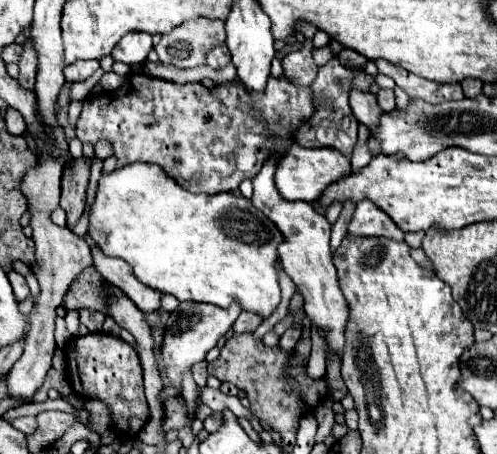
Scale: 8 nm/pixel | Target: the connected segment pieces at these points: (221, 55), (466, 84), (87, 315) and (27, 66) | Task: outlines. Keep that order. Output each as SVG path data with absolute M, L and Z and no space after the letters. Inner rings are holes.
M217 45L217 47L211 49L211 53L207 55L207 65L211 65L213 69L225 67L229 61L231 61L231 55L229 55L229 49L227 49L225 45Z
M465 79L463 83L461 83L461 87L463 87L463 91L465 91L465 97L477 97L479 93L481 93L481 81L477 81L477 79Z
M79 309L79 319L81 319L81 323L83 323L91 333L101 333L103 321L105 321L105 313L91 311L91 309Z
M27 39L25 43L25 51L19 59L19 85L25 89L25 91L33 91L35 87L35 73L37 73L37 55L35 55L35 49L31 45L31 41Z

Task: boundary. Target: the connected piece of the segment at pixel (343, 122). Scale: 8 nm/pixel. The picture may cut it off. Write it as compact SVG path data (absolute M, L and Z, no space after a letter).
M337 41L329 43L335 51L335 57L318 69L315 83L311 89L315 91L315 113L309 121L303 121L295 131L295 141L301 147L333 147L341 151L345 157L351 157L351 151L357 143L357 119L349 107L349 89L351 89L353 73L337 61L337 53L343 49Z

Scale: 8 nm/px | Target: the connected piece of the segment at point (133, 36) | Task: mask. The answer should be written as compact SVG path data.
M129 33L115 45L115 49L111 51L111 57L115 61L125 63L125 65L145 63L151 49L153 49L151 35L147 35L147 33Z

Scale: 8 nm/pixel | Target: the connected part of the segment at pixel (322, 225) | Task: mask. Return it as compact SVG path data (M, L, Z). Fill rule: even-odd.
M273 153L273 157L269 157L269 161L265 161L265 165L261 167L261 173L253 177L251 201L259 211L263 211L277 225L277 229L285 237L285 241L279 245L279 261L285 273L295 281L297 289L303 295L307 317L311 319L311 323L315 323L315 329L323 329L323 327L327 329L325 341L327 341L329 351L337 351L339 355L343 355L343 345L345 345L343 331L347 323L347 303L339 289L337 271L331 261L331 251L329 251L329 231L331 231L329 227L331 225L325 219L325 215L313 209L311 203L281 201L281 193L277 193L277 187L273 185L273 169L277 169L277 161L279 161L279 155Z

